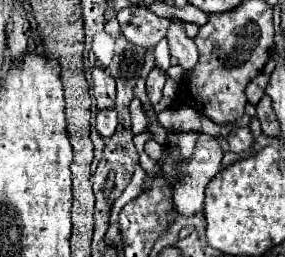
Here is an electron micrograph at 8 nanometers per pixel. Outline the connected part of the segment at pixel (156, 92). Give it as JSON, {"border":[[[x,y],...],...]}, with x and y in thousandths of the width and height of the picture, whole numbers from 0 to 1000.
{"border":[[[540,265],[519,304],[512,304],[512,358],[519,358],[519,381],[533,405],[547,405],[561,381],[568,381],[568,342],[575,342],[575,319],[582,319],[582,288],[554,265]]]}

